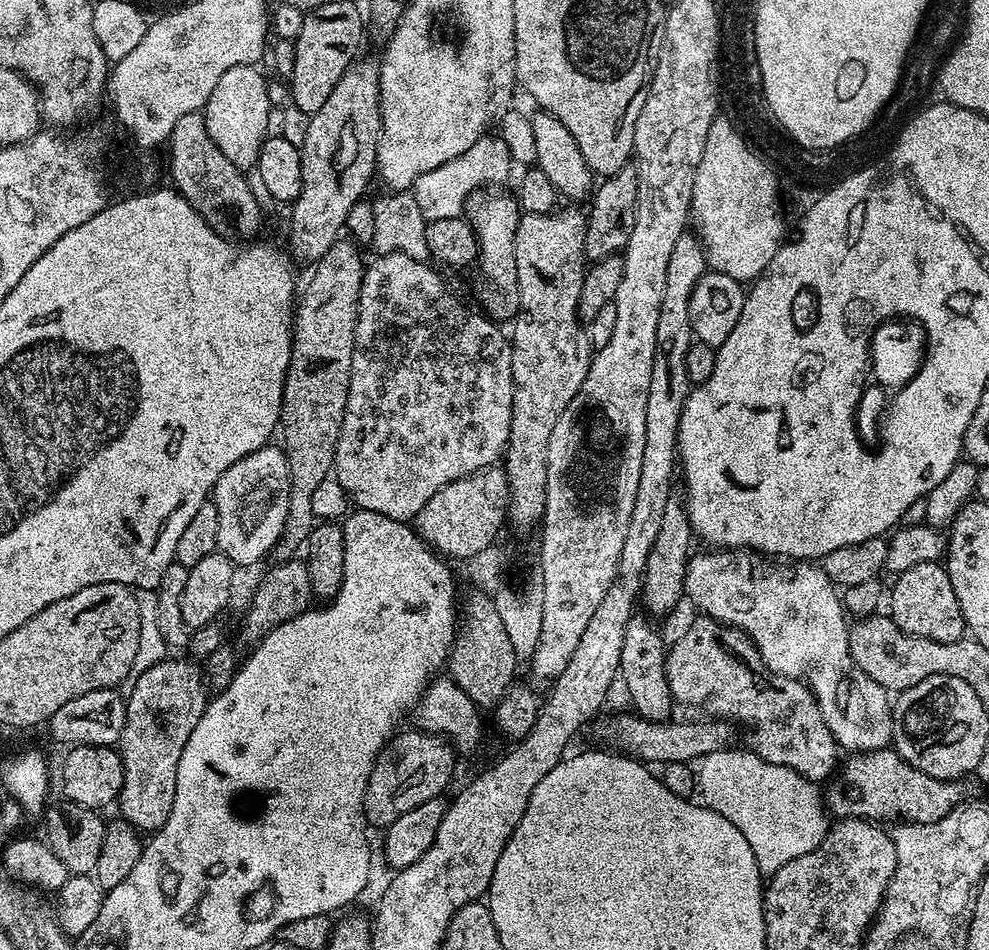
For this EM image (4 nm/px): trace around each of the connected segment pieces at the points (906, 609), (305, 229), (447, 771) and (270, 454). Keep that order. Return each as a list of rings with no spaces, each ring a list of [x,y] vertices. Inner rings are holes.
[[[922,562],[922,566],[910,566],[910,570],[899,573],[895,580],[896,585],[890,588],[890,615],[902,631],[938,642],[965,639],[962,606],[958,606],[958,594],[954,594],[954,586],[950,586],[948,570],[943,563]]]
[[[357,58],[352,61],[351,66],[346,70],[346,74],[342,74],[342,78],[338,82],[338,86],[334,86],[334,91],[330,93],[330,98],[326,98],[326,102],[322,102],[322,110],[311,113],[310,119],[312,120],[308,124],[308,129],[304,132],[304,144],[299,145],[300,157],[302,158],[302,190],[298,194],[298,198],[291,205],[290,211],[292,211],[292,225],[288,228],[288,244],[290,249],[290,255],[293,261],[300,262],[305,260],[308,266],[312,266],[317,260],[320,260],[328,250],[330,246],[334,246],[336,240],[341,239],[342,233],[345,231],[345,224],[347,222],[347,215],[350,214],[351,207],[355,203],[363,201],[366,194],[364,191],[368,188],[368,183],[371,182],[372,176],[377,175],[376,171],[376,147],[380,141],[380,65],[375,59],[363,60],[363,58]]]
[[[411,731],[393,736],[376,757],[376,769],[370,774],[364,795],[364,818],[373,829],[389,828],[394,818],[402,818],[414,806],[443,797],[444,787],[452,780],[458,759],[452,745],[430,732]]]
[[[265,446],[246,454],[212,488],[210,502],[218,512],[216,547],[237,566],[256,564],[273,551],[290,506],[291,476],[283,447]]]

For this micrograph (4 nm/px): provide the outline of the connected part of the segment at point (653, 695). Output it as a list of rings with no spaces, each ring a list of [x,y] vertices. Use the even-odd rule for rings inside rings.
[[[633,615],[627,624],[626,635],[622,642],[622,653],[619,658],[619,679],[625,684],[626,690],[635,706],[635,713],[646,720],[663,723],[671,716],[674,701],[669,690],[669,682],[665,676],[664,662],[666,644],[643,615]]]

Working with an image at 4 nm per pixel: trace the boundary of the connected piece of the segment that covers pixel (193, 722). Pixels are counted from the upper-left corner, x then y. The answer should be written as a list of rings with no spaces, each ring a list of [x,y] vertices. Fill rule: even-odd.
[[[192,658],[172,659],[150,666],[138,682],[131,684],[132,693],[127,693],[124,706],[126,722],[118,745],[124,781],[118,809],[123,819],[144,834],[157,832],[170,818],[178,758],[182,758],[182,750],[186,750],[186,742],[190,742],[190,734],[194,734],[194,726],[198,726],[198,718],[202,718],[210,699],[201,665]]]

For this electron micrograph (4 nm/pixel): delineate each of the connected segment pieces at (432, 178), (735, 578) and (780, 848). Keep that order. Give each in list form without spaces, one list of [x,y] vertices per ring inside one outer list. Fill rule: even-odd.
[[[485,134],[480,137],[478,142],[474,142],[470,149],[454,157],[450,162],[443,163],[442,166],[419,175],[410,191],[426,222],[459,216],[465,209],[470,195],[480,189],[490,187],[488,186],[490,184],[504,181],[513,164],[504,140],[496,134]]]
[[[704,550],[708,552],[700,552],[691,557],[686,570],[686,578],[684,579],[684,596],[697,609],[697,613],[708,616],[712,620],[718,621],[720,624],[727,624],[733,628],[741,629],[755,644],[756,649],[760,652],[761,658],[764,659],[765,666],[768,671],[777,676],[791,676],[799,678],[807,683],[808,687],[816,695],[820,709],[822,710],[822,718],[826,722],[826,726],[832,731],[832,737],[836,739],[837,745],[841,749],[845,748],[845,753],[859,754],[861,752],[873,752],[879,748],[887,748],[892,744],[892,704],[890,703],[890,693],[878,682],[874,682],[874,678],[870,678],[864,671],[856,665],[856,657],[850,651],[848,642],[848,634],[850,631],[849,621],[846,619],[846,613],[838,595],[838,589],[835,584],[830,582],[830,578],[824,573],[823,567],[816,562],[773,562],[771,559],[765,558],[763,555],[757,554],[751,550]],[[770,612],[787,612],[783,618],[781,625],[778,622],[766,622]]]
[[[751,750],[732,752],[703,757],[704,776],[712,780],[716,787],[714,807],[726,822],[731,822],[750,842],[750,850],[754,850],[754,858],[758,862],[758,870],[765,877],[771,878],[786,862],[794,862],[794,858],[802,858],[802,854],[810,854],[824,841],[824,835],[830,827],[830,816],[826,811],[825,801],[813,781],[802,778],[793,768],[771,764],[757,756]]]

